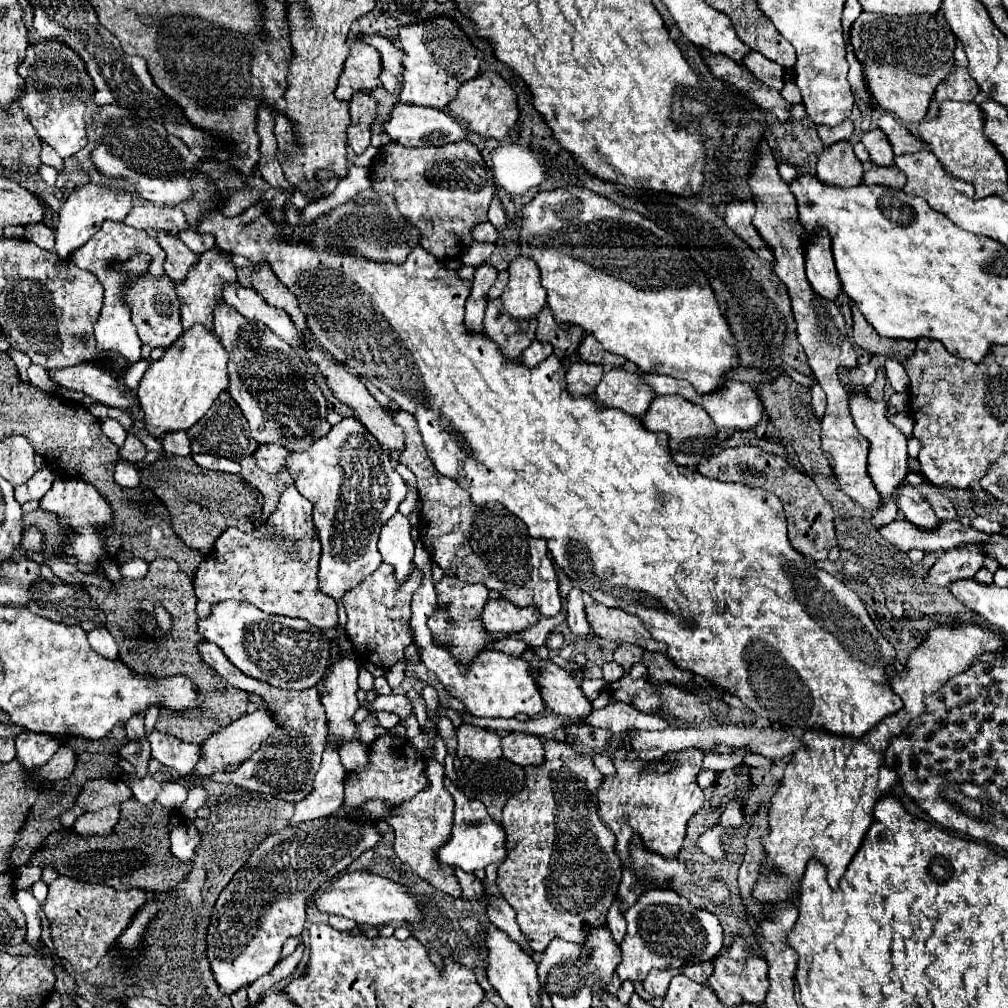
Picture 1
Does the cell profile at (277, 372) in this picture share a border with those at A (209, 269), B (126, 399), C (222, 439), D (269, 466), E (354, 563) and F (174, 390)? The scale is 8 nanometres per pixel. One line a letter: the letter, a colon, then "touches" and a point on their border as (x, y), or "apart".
A: touches (212, 314)
B: apart
C: touches (244, 415)
D: touches (276, 443)
E: touches (313, 442)
F: touches (227, 354)

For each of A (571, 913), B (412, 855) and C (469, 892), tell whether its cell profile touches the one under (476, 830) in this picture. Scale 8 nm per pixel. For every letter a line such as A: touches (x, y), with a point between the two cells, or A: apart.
A: touches (505, 843)
B: touches (445, 844)
C: touches (464, 870)

